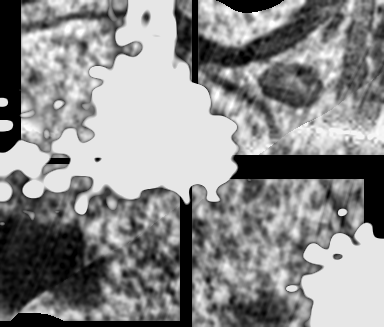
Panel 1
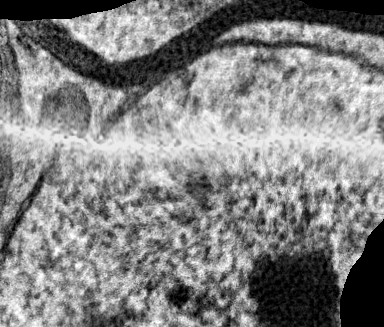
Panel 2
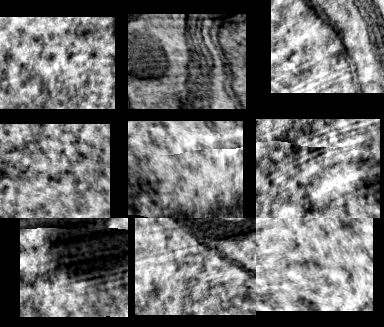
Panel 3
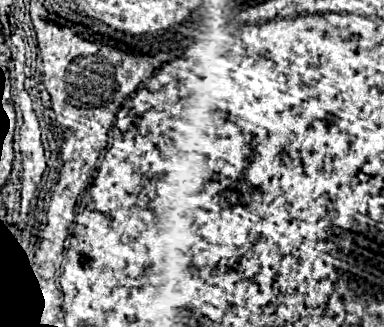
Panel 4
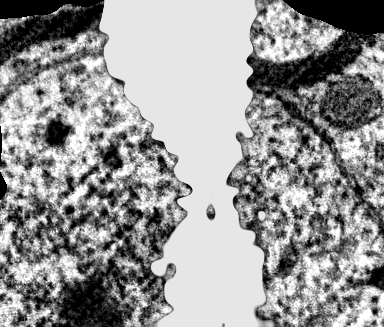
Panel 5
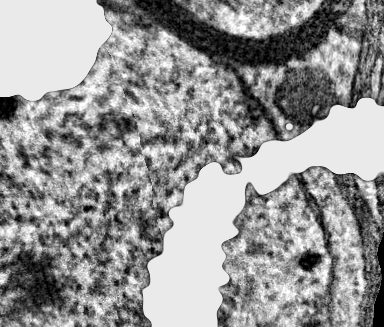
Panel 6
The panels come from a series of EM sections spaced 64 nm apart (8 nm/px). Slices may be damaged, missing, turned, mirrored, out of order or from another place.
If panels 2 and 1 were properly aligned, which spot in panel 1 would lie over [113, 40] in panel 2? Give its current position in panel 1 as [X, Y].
[236, 29]

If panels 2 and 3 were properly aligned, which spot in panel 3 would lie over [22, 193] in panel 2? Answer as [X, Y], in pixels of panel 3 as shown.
[324, 0]

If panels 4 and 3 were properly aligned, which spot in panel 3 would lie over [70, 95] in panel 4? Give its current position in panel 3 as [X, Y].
[163, 67]

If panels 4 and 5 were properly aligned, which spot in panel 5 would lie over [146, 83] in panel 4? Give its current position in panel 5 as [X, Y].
[293, 113]

